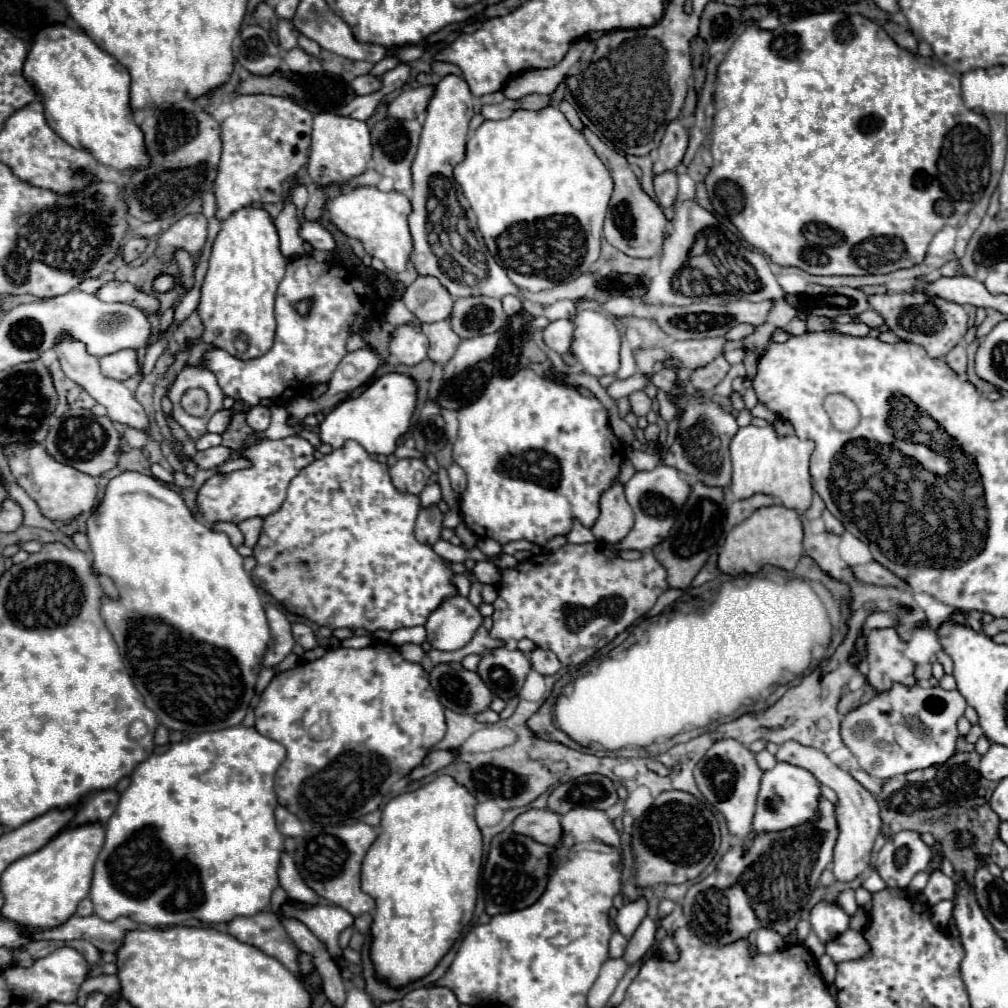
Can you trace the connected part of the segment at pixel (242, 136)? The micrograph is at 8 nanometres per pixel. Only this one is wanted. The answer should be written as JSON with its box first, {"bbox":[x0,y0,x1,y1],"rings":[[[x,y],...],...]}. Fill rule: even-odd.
{"bbox":[213,95,313,221],"rings":[[[237,95],[233,115],[221,125],[223,153],[213,183],[217,201],[215,217],[225,221],[245,205],[275,205],[283,201],[283,183],[307,163],[313,115],[291,101],[275,95]]]}

